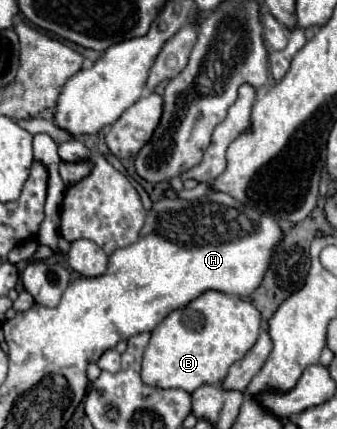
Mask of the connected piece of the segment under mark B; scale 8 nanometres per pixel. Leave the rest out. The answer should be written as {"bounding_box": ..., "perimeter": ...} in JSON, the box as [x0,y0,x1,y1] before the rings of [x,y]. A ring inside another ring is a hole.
{"bounding_box":[141,290,261,392],"perimeter":[[[207,290],[189,306],[173,310],[153,332],[143,354],[141,378],[149,386],[157,388],[181,388],[195,392],[205,384],[219,384],[233,362],[241,360],[255,344],[259,336],[261,314],[251,302],[227,296],[223,292]],[[197,312],[197,328],[195,328]]]}

